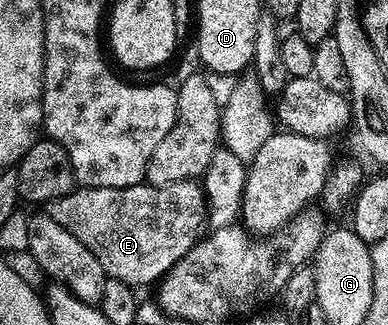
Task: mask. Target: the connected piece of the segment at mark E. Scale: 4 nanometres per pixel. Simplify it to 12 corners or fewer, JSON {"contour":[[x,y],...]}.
{"contour":[[198,180],[76,187],[45,212],[154,286],[200,240]]}

